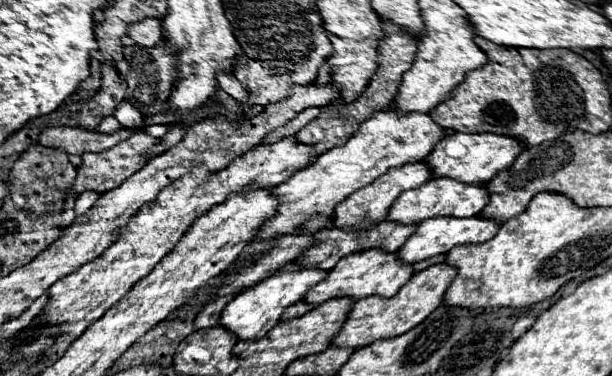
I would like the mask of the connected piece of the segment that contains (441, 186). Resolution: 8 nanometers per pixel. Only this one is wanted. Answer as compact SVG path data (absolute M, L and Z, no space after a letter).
M446 177L430 179L416 189L404 191L402 197L398 197L394 205L388 209L386 221L394 221L402 225L416 225L430 217L474 217L484 209L486 203L488 203L488 191L484 185L466 185L454 179L446 179Z

